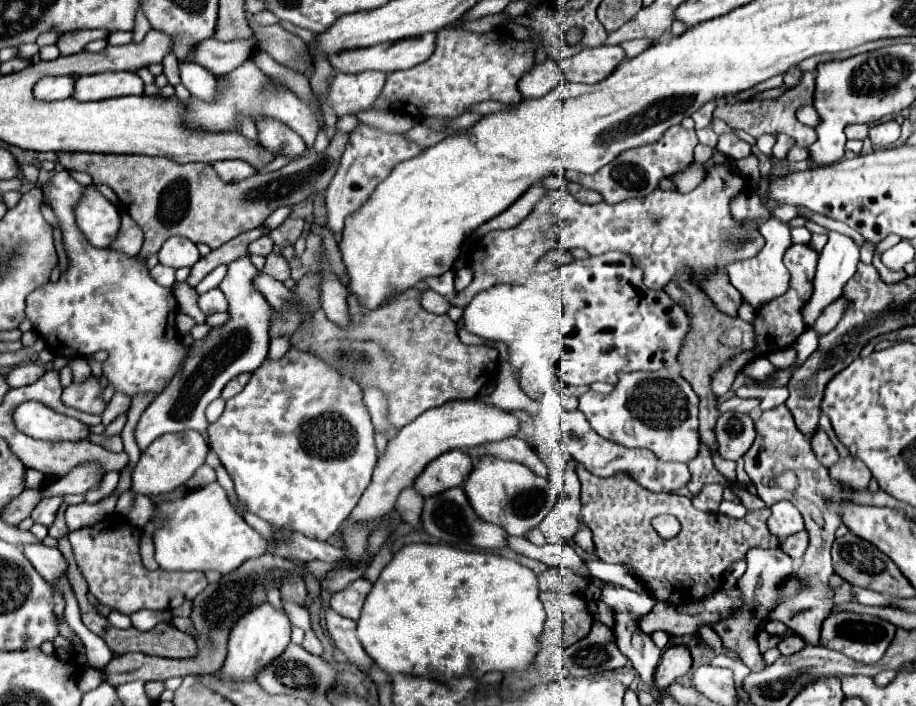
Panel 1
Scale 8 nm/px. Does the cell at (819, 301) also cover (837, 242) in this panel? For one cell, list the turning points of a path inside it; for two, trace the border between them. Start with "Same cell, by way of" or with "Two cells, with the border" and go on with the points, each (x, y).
Same cell, by way of (837, 257)

